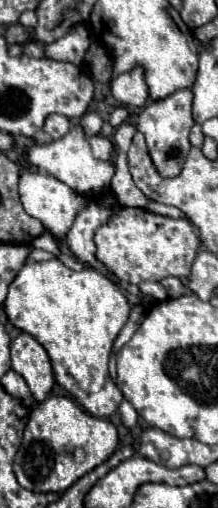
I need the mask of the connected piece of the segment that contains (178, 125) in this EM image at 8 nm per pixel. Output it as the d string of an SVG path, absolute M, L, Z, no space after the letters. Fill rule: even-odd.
M177 90L171 96L163 98L163 100L155 100L149 102L143 112L139 114L139 122L137 122L137 130L141 130L145 134L147 140L147 148L149 148L149 156L157 168L157 172L163 178L175 178L179 176L183 162L187 160L187 152L191 150L189 144L189 130L195 124L191 118L191 102L193 102L193 94L191 90Z

